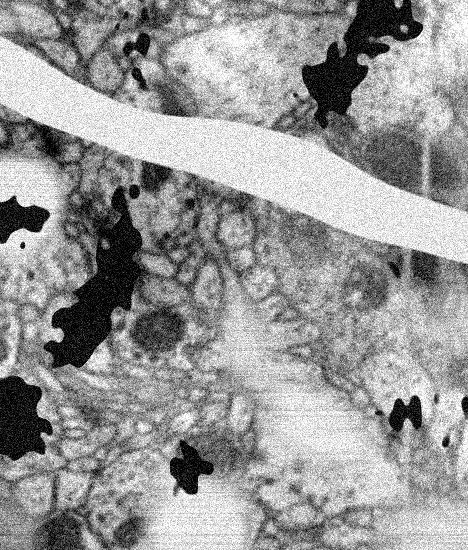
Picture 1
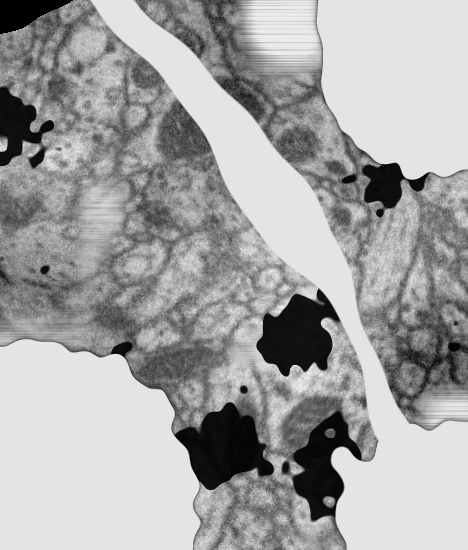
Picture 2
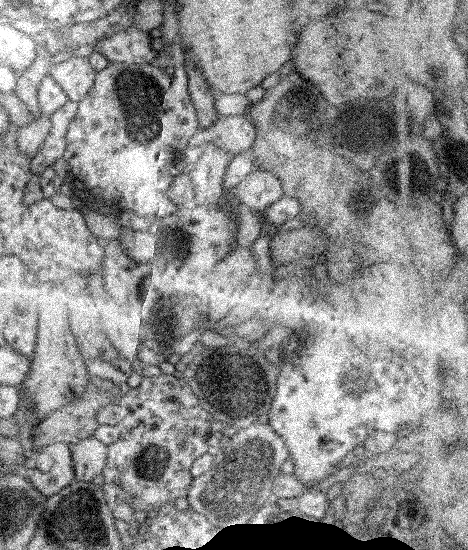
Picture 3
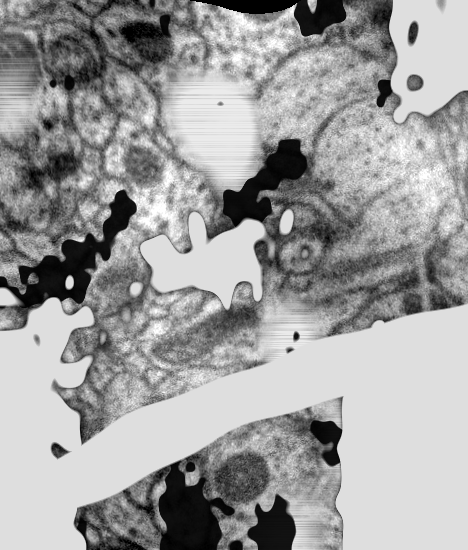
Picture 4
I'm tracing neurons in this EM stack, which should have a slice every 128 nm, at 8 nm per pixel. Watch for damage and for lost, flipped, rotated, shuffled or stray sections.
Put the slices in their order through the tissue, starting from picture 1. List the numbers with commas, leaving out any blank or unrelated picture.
1, 3, 2, 4

